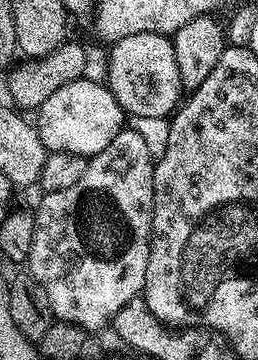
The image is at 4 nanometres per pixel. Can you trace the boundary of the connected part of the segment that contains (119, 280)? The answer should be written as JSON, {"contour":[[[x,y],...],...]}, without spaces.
{"contour":[[[121,129],[101,153],[90,156],[87,161],[85,173],[77,185],[70,189],[46,192],[39,203],[39,208],[34,208],[35,232],[33,233],[33,249],[29,251],[29,257],[25,264],[26,270],[45,289],[45,295],[49,297],[49,305],[53,309],[56,320],[60,323],[72,323],[78,327],[84,327],[89,333],[99,331],[103,326],[114,320],[117,312],[129,301],[140,298],[143,286],[145,285],[145,269],[149,265],[149,253],[151,252],[151,226],[153,225],[153,177],[155,176],[155,163],[149,155],[148,146],[139,133],[130,129]]]}

